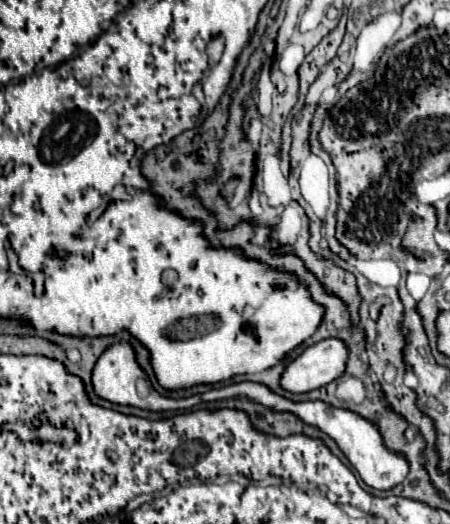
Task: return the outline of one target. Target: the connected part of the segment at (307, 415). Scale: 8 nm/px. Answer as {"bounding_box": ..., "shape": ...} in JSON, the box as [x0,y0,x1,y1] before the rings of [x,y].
{"bounding_box":[237,381,409,491],"shape":[[[241,381],[237,385],[237,391],[241,395],[247,395],[251,397],[253,401],[259,401],[263,403],[265,407],[271,407],[271,409],[279,409],[279,411],[291,411],[291,413],[297,413],[301,417],[301,421],[309,423],[309,425],[315,425],[319,427],[321,431],[325,431],[329,437],[333,437],[337,441],[337,445],[341,447],[341,451],[345,453],[345,457],[351,461],[351,465],[359,471],[361,479],[373,487],[373,489],[379,489],[379,491],[385,491],[385,489],[391,489],[395,485],[399,485],[407,475],[409,475],[409,461],[405,455],[401,453],[395,453],[391,451],[383,437],[381,437],[381,431],[377,427],[377,423],[373,423],[371,419],[367,417],[361,417],[359,413],[355,411],[349,411],[349,409],[341,409],[341,407],[333,407],[333,405],[327,405],[325,401],[291,401],[291,399],[285,399],[277,393],[273,393],[269,387],[261,385],[261,383],[253,383],[253,381]]]}

